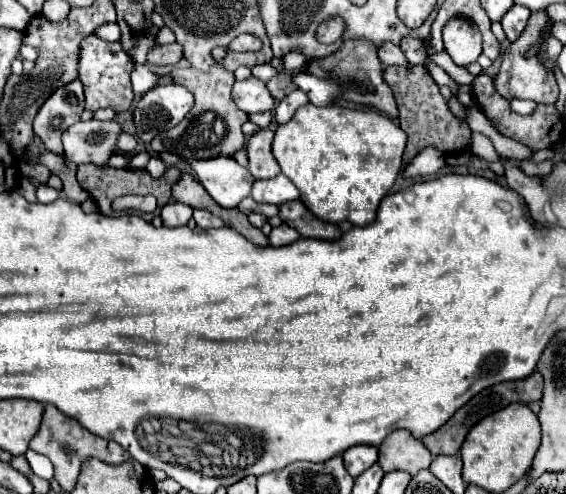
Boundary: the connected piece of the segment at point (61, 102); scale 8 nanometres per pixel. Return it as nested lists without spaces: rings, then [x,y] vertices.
[[[79,80],[61,86],[45,100],[45,104],[39,108],[33,120],[33,130],[43,140],[49,152],[63,154],[61,134],[63,130],[79,122],[83,108],[85,108],[85,96],[83,96],[83,84]]]

